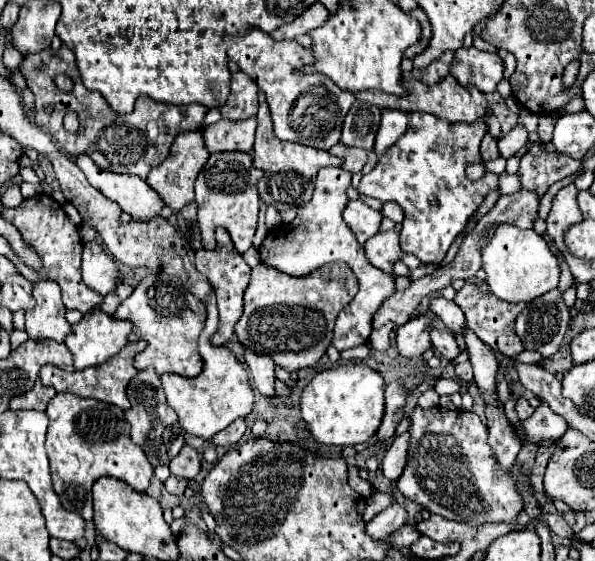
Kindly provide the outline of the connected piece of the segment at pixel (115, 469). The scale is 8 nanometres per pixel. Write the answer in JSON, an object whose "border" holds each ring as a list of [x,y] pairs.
{"border":[[[57,393],[47,405],[47,417],[49,429],[45,447],[51,463],[53,489],[67,511],[79,513],[87,523],[91,523],[93,503],[89,493],[99,477],[117,477],[141,493],[149,487],[153,467],[143,449],[133,445],[129,437],[131,427],[123,415],[123,409],[97,399]]]}

